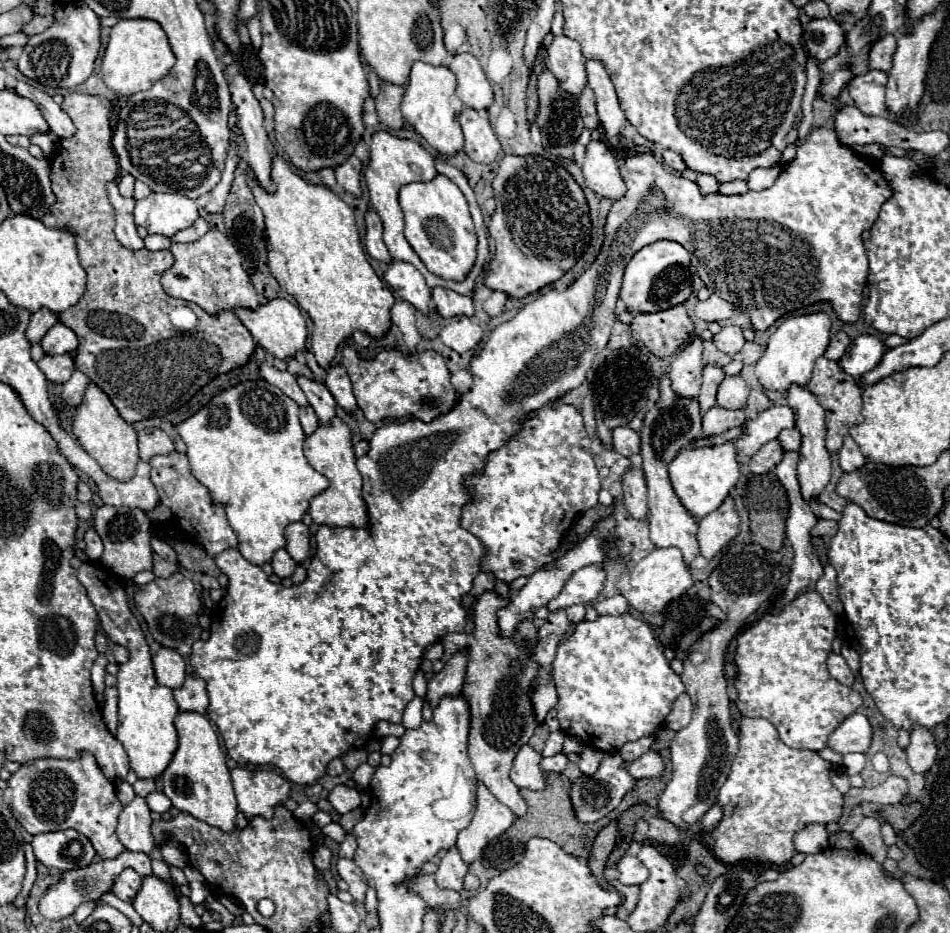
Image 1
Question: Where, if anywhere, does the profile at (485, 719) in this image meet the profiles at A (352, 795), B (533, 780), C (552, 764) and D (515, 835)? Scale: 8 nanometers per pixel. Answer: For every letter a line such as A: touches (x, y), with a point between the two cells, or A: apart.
A: apart
B: touches (512, 764)
C: apart
D: touches (524, 801)

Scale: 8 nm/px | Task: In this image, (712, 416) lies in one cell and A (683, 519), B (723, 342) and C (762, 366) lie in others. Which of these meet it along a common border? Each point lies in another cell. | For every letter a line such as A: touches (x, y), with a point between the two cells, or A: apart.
A: touches (701, 425)
B: apart
C: apart

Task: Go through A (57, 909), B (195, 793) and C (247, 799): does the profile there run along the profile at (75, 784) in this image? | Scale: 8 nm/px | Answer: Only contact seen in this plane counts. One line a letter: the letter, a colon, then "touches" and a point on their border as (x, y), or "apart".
A: touches (115, 857)
B: apart
C: apart

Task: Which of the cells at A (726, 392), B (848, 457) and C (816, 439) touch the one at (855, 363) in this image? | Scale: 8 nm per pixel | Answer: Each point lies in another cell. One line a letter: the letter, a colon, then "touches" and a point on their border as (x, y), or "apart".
A: apart
B: apart
C: apart

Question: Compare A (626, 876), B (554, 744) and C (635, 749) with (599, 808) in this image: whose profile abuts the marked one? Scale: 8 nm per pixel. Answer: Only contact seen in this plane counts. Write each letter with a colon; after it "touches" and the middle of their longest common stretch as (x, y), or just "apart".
A: apart
B: apart
C: touches (621, 756)

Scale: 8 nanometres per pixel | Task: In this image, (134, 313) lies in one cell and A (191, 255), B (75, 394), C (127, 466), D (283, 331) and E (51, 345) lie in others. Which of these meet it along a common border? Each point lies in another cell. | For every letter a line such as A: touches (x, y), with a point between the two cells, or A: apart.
A: touches (184, 298)
B: touches (83, 373)
C: touches (111, 402)
D: touches (245, 327)
E: touches (73, 332)

